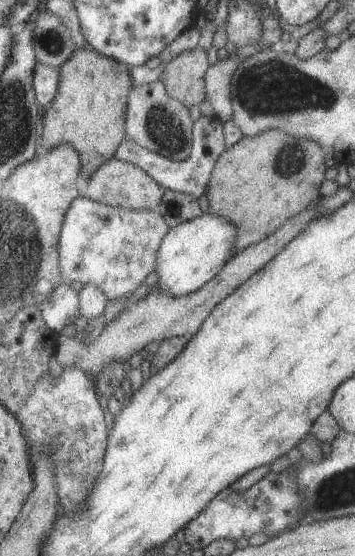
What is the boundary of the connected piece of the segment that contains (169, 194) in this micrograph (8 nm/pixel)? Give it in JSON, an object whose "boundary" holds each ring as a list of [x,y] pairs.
{"boundary":[[[172,190],[163,191],[159,205],[152,211],[159,213],[169,228],[202,215],[201,209],[197,205],[197,198]]]}

